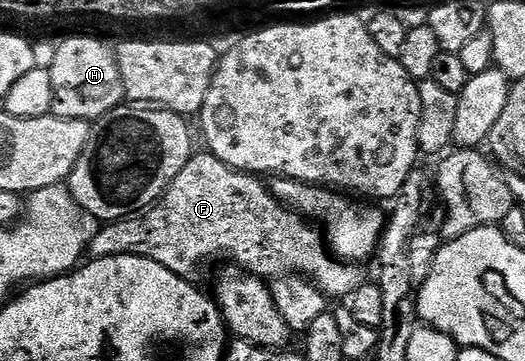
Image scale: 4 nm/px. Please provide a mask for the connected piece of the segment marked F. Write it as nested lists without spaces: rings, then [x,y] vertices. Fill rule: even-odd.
[[[199,152],[192,153],[189,164],[185,164],[185,168],[181,168],[181,172],[173,180],[173,184],[169,189],[163,193],[163,197],[146,212],[133,214],[130,218],[121,218],[118,222],[108,222],[100,225],[97,236],[93,236],[93,240],[89,247],[90,257],[92,259],[112,258],[118,254],[132,254],[133,256],[141,256],[142,258],[151,258],[157,264],[169,268],[169,272],[173,272],[177,276],[181,276],[188,280],[198,279],[199,269],[201,269],[210,258],[227,258],[223,260],[230,260],[234,265],[238,266],[240,270],[245,270],[248,274],[252,274],[253,276],[257,276],[264,280],[274,280],[285,274],[302,274],[304,278],[310,278],[317,289],[323,294],[326,294],[328,299],[331,300],[350,299],[351,294],[357,292],[357,288],[363,286],[365,281],[365,275],[363,275],[364,267],[353,262],[344,262],[336,258],[335,255],[331,253],[324,235],[320,233],[320,231],[318,234],[318,232],[314,230],[316,227],[312,225],[308,219],[304,218],[303,215],[295,213],[290,206],[280,202],[268,187],[266,190],[266,188],[259,183],[262,181],[260,181],[256,175],[245,174],[242,170],[234,170],[233,167],[225,165],[221,160],[217,160],[217,156],[213,156],[210,152],[202,153],[203,154],[199,154]]]

